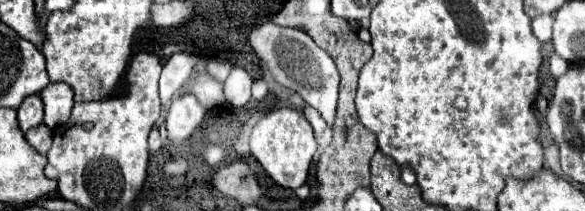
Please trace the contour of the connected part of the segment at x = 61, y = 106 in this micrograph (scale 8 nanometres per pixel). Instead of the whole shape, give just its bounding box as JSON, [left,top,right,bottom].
[40,82,74,128]

